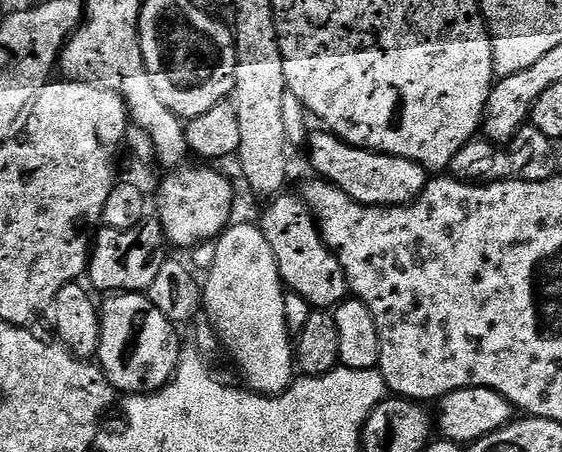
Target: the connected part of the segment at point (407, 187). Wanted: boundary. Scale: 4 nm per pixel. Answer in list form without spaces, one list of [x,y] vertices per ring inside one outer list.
[[[318,129],[307,143],[307,159],[316,176],[336,183],[342,191],[349,193],[353,201],[370,207],[404,207],[412,203],[425,189],[429,172],[420,163],[402,159],[396,155],[382,155],[380,151],[367,151],[352,143],[338,139],[326,129]]]

